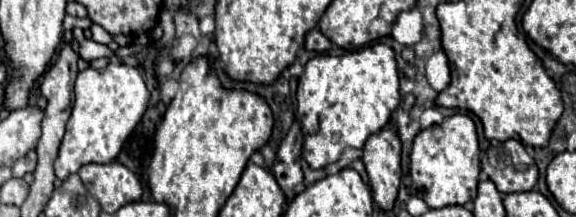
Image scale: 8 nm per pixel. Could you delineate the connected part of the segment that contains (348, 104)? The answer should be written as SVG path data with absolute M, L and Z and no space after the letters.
M374 43L340 57L312 57L304 67L296 99L295 117L300 120L304 133L301 157L312 169L322 169L338 161L348 147L362 149L366 139L390 121L392 111L400 103L400 79L392 47Z

